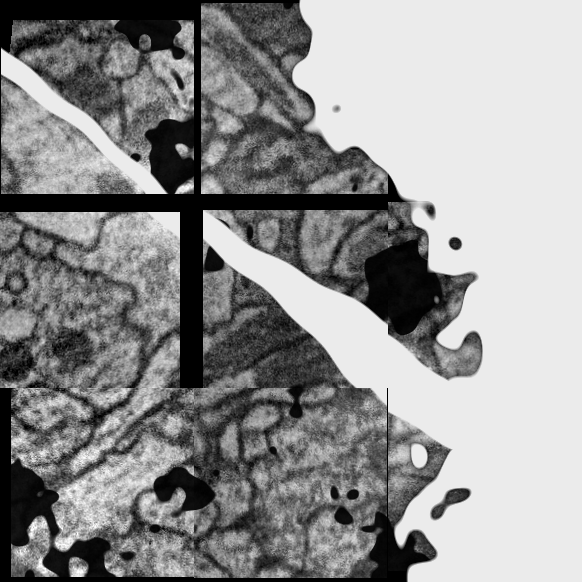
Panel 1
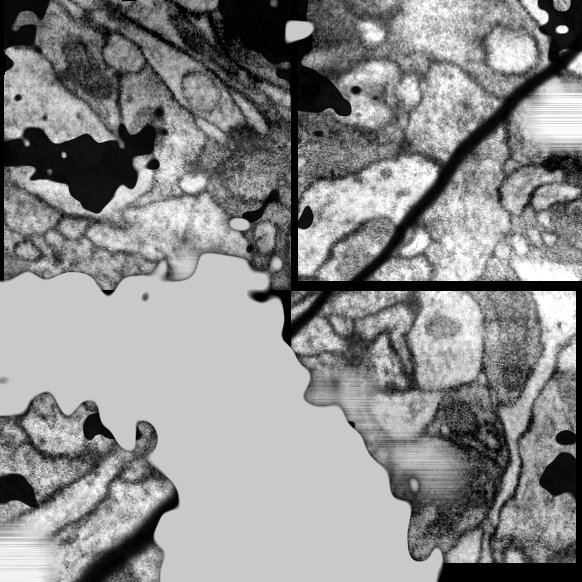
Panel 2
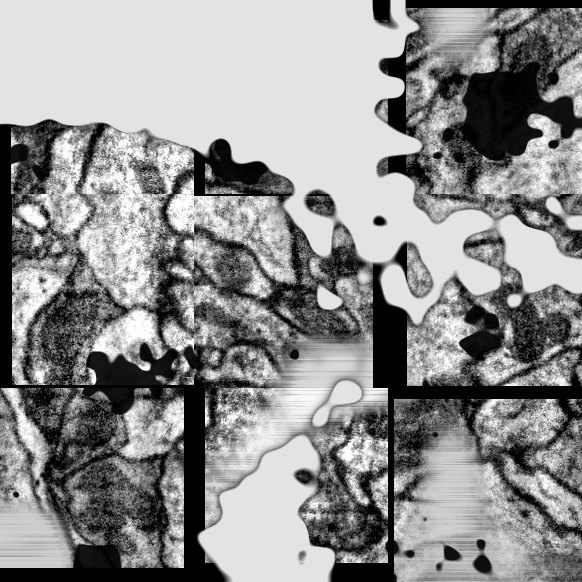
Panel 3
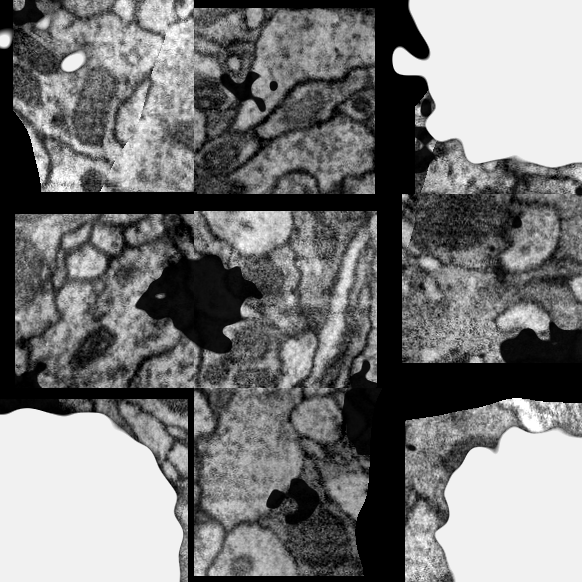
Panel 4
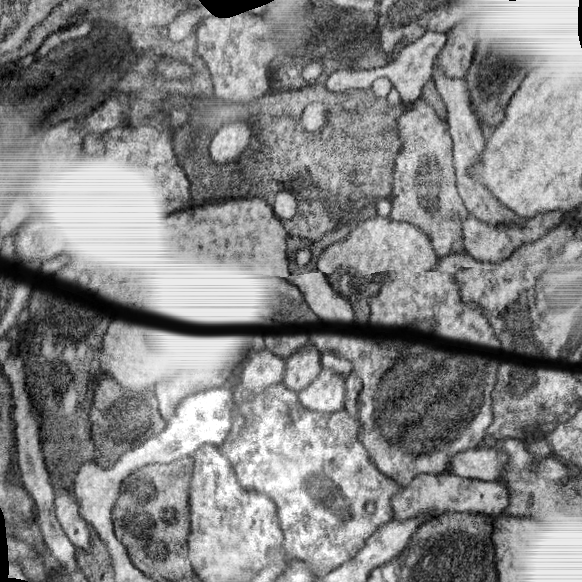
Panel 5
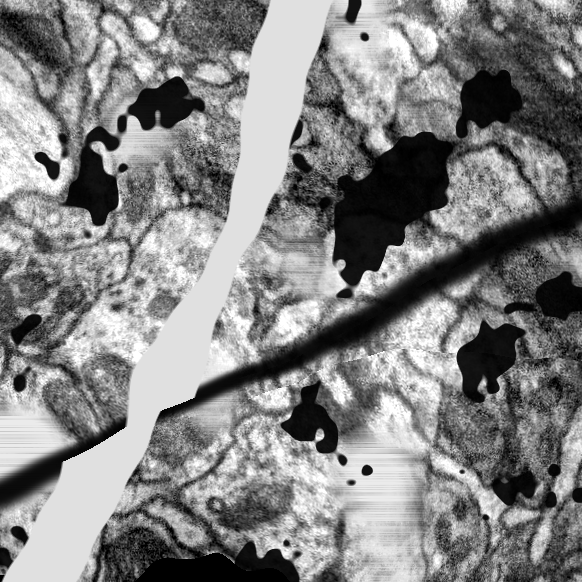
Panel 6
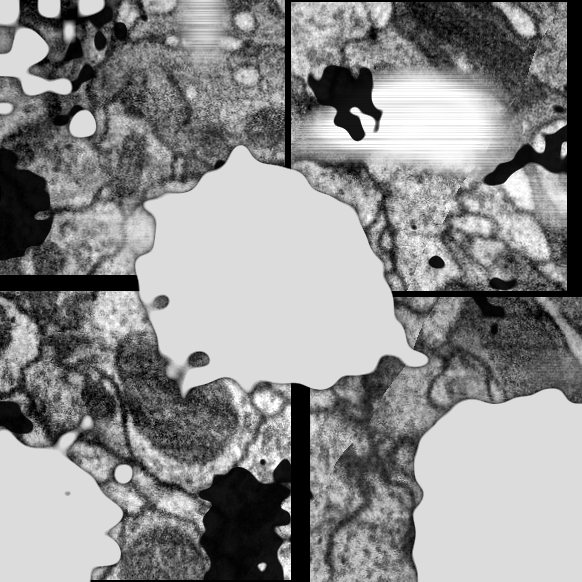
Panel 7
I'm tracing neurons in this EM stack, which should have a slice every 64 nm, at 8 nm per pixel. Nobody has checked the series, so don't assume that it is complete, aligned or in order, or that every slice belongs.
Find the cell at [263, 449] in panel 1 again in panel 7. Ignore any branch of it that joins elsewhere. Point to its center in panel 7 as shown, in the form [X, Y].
[316, 395]

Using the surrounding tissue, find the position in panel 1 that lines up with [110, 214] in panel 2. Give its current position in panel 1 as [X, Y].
[80, 229]

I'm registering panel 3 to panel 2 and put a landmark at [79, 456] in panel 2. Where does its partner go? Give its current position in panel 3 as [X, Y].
[516, 437]

